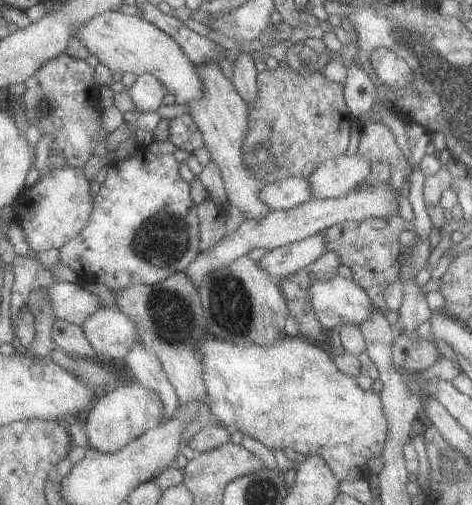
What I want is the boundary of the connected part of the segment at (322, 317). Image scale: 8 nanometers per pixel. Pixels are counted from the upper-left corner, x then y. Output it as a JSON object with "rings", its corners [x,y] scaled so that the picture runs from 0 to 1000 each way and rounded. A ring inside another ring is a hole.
{"rings":[[[712,545],[693,556],[667,554],[653,572],[661,610],[691,653],[712,644],[758,646],[790,618],[788,592],[748,554]]]}

